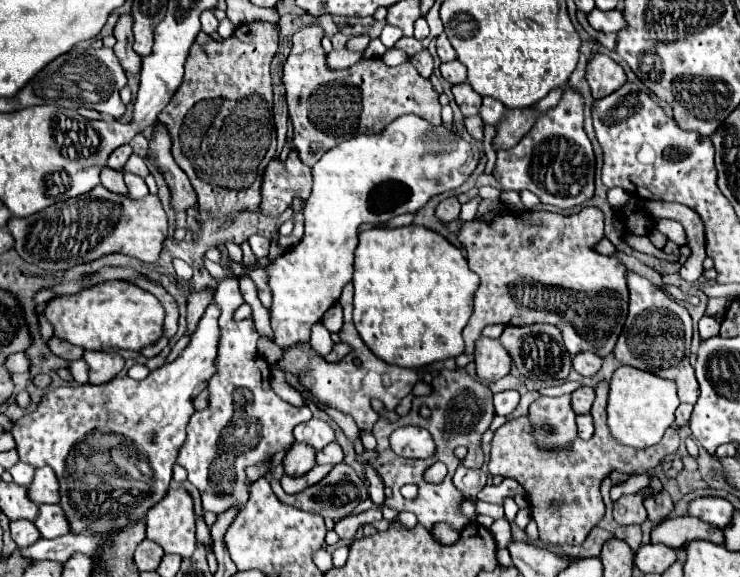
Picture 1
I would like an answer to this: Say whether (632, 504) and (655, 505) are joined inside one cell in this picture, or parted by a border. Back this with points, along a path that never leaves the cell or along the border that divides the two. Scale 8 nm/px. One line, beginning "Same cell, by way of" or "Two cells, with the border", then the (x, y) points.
Two cells, with the border (648, 519), (648, 513), (644, 506), (644, 500), (646, 499), (646, 496), (648, 494), (653, 492)

